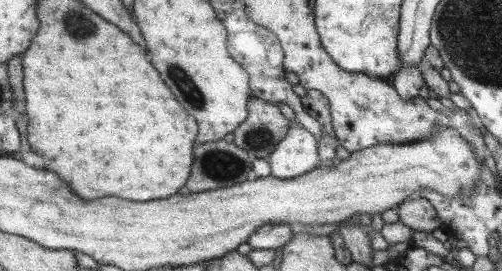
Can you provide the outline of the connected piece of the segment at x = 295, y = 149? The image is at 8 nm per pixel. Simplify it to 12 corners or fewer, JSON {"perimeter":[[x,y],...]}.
{"perimeter":[[294,120],[270,155],[272,175],[293,179],[322,163],[318,139]]}

